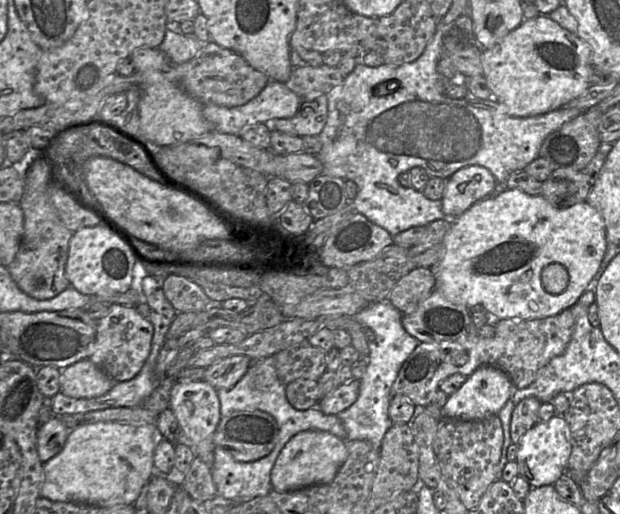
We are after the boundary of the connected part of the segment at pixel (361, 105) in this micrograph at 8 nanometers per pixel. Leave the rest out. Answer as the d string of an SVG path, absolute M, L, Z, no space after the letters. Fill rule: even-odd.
M438 21L435 34L429 41L424 52L415 61L403 64L401 66L391 66L383 63L378 67L369 67L359 61L356 64L354 70L345 77L344 81L326 94L328 104L327 120L323 130L318 135L318 138L322 143L322 148L319 151L319 153L315 155L322 163L322 174L338 177L343 180L353 181L358 188L356 197L352 201L353 210L365 216L375 225L386 230L392 237L409 228L427 226L435 220L446 218L442 211L442 204L440 200L430 200L423 194L422 191L415 190L412 187L401 186L398 182L399 174L407 172L412 168L422 168L427 172L430 178L439 177L443 179L448 179L452 174L454 174L456 171L463 167L470 165L478 165L488 169L491 172L491 174L495 177L496 182L505 183L506 179L511 173L513 173L514 171L523 170L530 162L539 157L540 147L544 139L548 135L558 130L566 122L576 118L581 112L585 111L578 110L575 108L560 108L557 110L547 112L545 114L521 118L510 115L507 112L507 108L504 105L497 102L494 98L490 100L481 100L468 95L468 97L463 99L452 99L445 96L443 94L443 86L447 86L447 84L453 83L448 78L442 76L438 72L437 64L440 58L443 56L443 36L447 32L448 27L450 26L451 25L445 25ZM392 81L395 81L396 85L390 93L382 96L377 95L376 87L378 85Z

